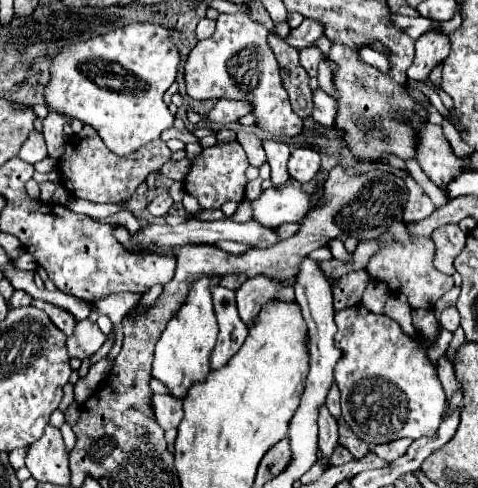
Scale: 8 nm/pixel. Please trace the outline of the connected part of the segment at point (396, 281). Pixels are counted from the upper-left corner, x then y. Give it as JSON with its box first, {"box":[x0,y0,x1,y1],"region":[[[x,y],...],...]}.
{"box":[367,222,455,310],"region":[[[393,222],[385,232],[385,248],[373,254],[373,258],[367,264],[367,272],[377,280],[383,280],[393,292],[405,294],[413,308],[433,310],[435,302],[455,286],[453,276],[441,274],[433,266],[433,254],[435,246],[431,238],[411,238],[403,222]]]}

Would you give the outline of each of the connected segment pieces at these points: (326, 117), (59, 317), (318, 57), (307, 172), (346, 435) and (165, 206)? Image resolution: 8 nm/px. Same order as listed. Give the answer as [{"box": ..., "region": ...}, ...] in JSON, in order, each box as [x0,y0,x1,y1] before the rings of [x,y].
[{"box":[311,88,337,128],"region":[[[321,88],[317,92],[313,92],[313,102],[315,102],[315,108],[311,112],[311,116],[321,122],[323,126],[327,128],[333,128],[335,126],[335,118],[337,118],[337,100],[327,96]]]},{"box":[33,300,77,336],"region":[[[35,300],[33,306],[35,306],[35,308],[43,308],[43,310],[49,314],[49,318],[53,320],[53,324],[55,324],[59,330],[63,330],[67,336],[71,336],[71,334],[75,332],[77,320],[73,320],[73,314],[69,316],[67,310],[61,310],[59,306],[53,306],[53,304],[47,304],[47,302],[41,302],[41,300]]]},{"box":[301,44,325,76],"region":[[[315,44],[301,50],[301,66],[307,70],[309,76],[317,76],[317,66],[323,58],[325,58],[325,54]]]},{"box":[289,148,321,184],"region":[[[297,148],[291,152],[289,158],[289,174],[291,178],[297,178],[301,184],[309,182],[317,176],[321,168],[321,158],[311,148]]]},{"box":[339,420,369,458],"region":[[[341,420],[339,424],[339,444],[343,444],[355,458],[361,458],[369,452],[369,444],[365,444],[363,440],[359,440],[351,430],[349,426],[345,426],[345,422]]]},{"box":[147,192,173,216],"region":[[[165,192],[165,194],[159,194],[155,200],[151,200],[151,204],[147,206],[147,210],[153,214],[153,216],[163,216],[169,212],[169,208],[173,206],[173,198]]]}]

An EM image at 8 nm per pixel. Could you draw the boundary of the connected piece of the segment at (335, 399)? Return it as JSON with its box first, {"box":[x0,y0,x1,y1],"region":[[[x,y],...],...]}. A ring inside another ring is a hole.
{"box":[325,384,341,420],"region":[[[333,384],[333,388],[329,390],[329,394],[327,394],[327,404],[325,404],[327,408],[329,408],[329,412],[333,414],[333,418],[335,420],[339,420],[341,418],[341,408],[339,408],[339,388]]]}

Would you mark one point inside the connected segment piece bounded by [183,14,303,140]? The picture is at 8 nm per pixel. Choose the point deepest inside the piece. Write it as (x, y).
(236, 62)

